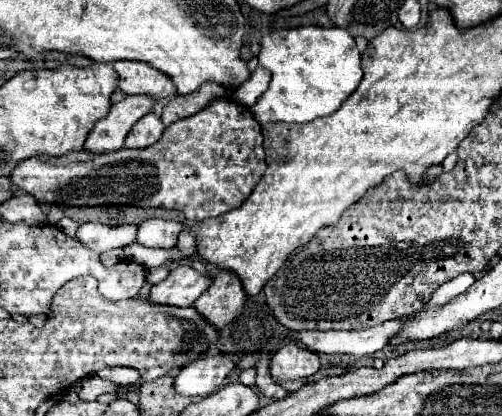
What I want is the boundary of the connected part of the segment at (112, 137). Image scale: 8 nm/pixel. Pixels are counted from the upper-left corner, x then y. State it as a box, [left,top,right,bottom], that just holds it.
[85,94,157,152]

